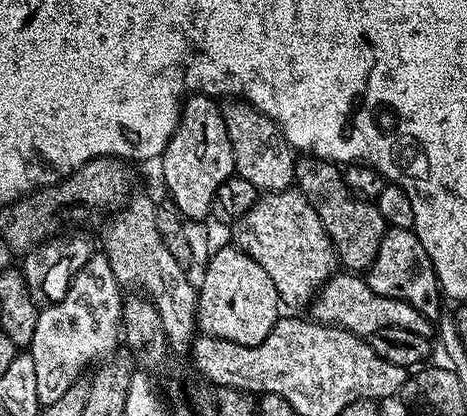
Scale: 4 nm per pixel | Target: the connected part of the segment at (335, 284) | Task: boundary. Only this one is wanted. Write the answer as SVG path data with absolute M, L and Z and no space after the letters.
M358 273L331 275L329 282L318 292L312 304L313 311L313 318L317 322L340 327L342 330L351 331L359 337L368 337L380 329L388 329L389 327L408 329L428 340L433 340L436 335L436 327L431 320L425 319L416 309L412 309L412 305L408 305L404 301L376 293L366 284L365 278Z

